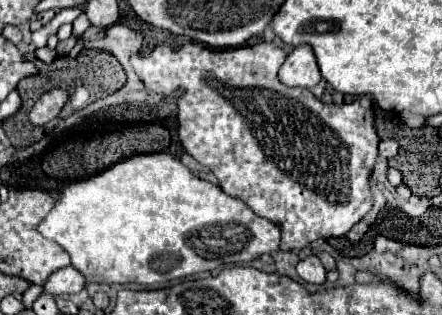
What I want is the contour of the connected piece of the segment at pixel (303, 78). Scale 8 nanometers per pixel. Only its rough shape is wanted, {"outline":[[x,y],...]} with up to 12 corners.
{"outline":[[308,45],[278,71],[288,87],[316,87],[320,69]]}

